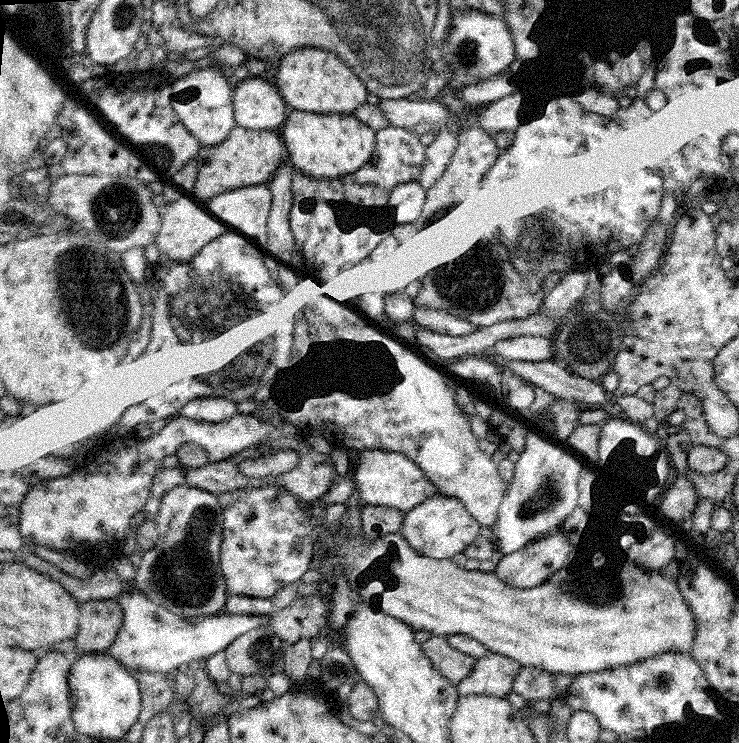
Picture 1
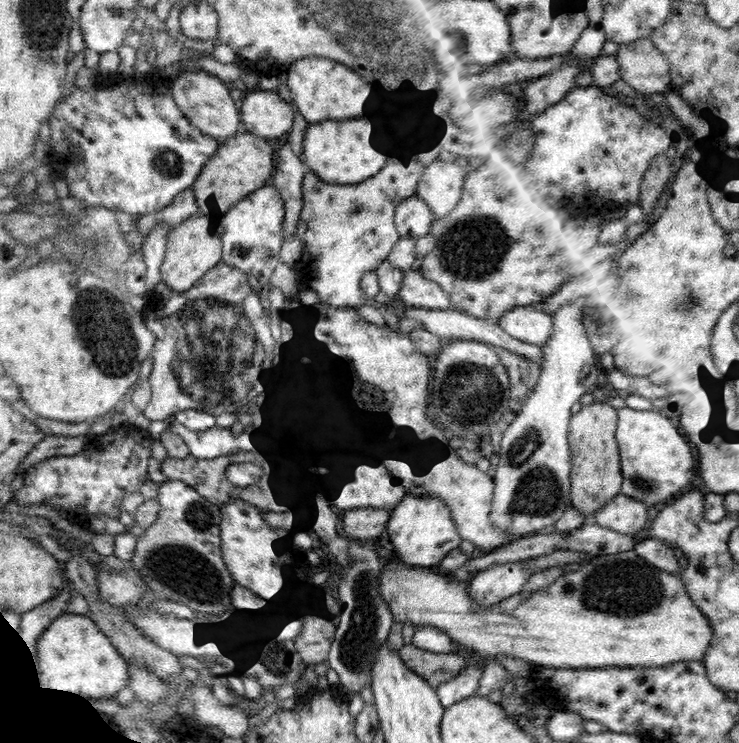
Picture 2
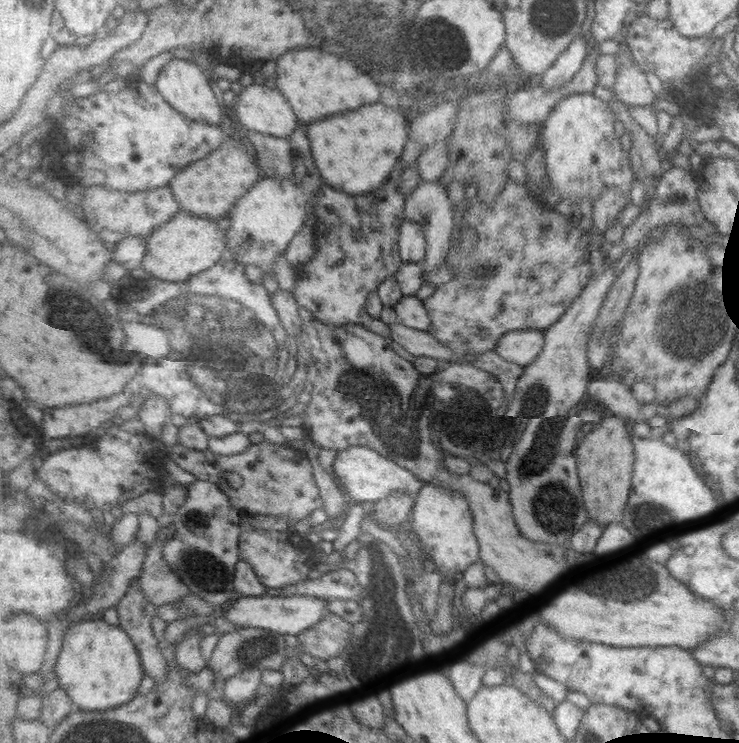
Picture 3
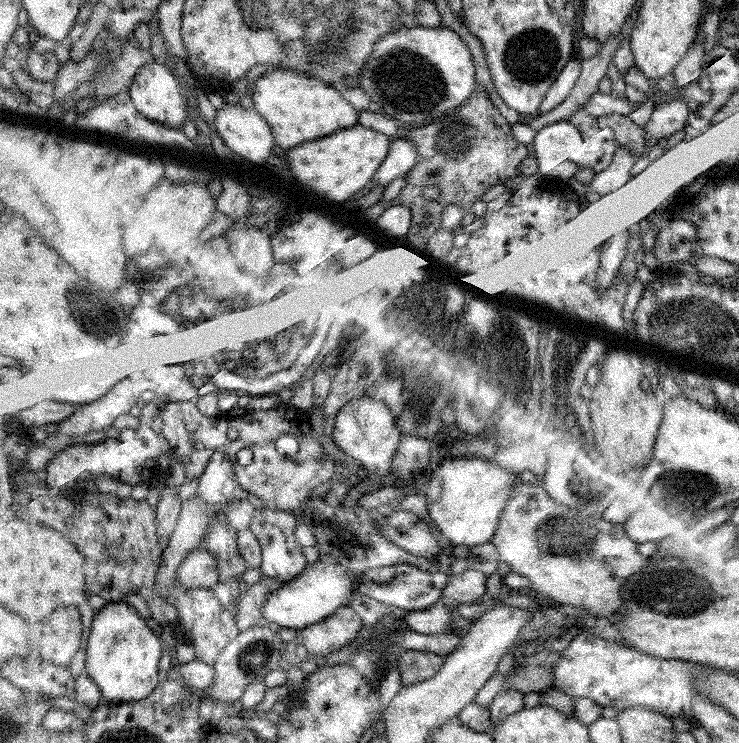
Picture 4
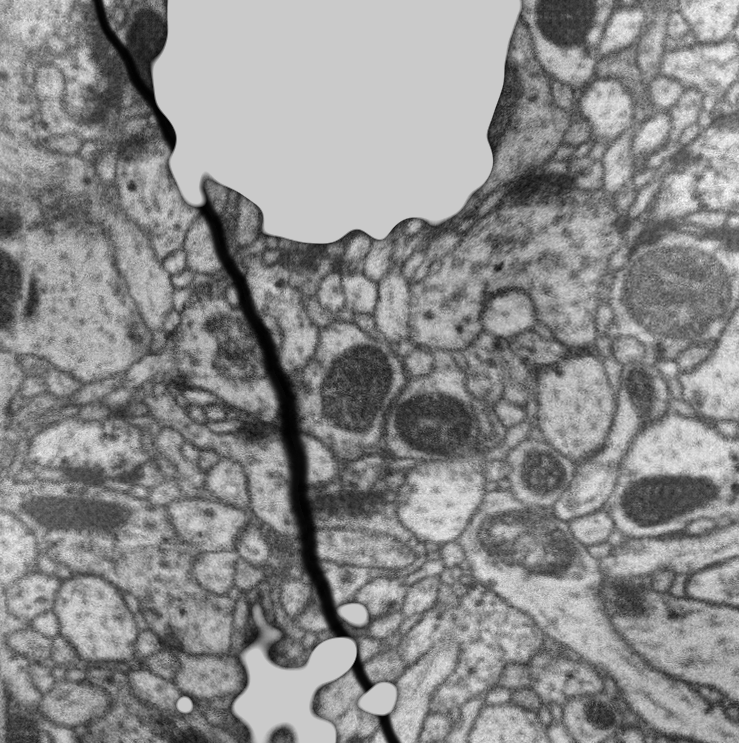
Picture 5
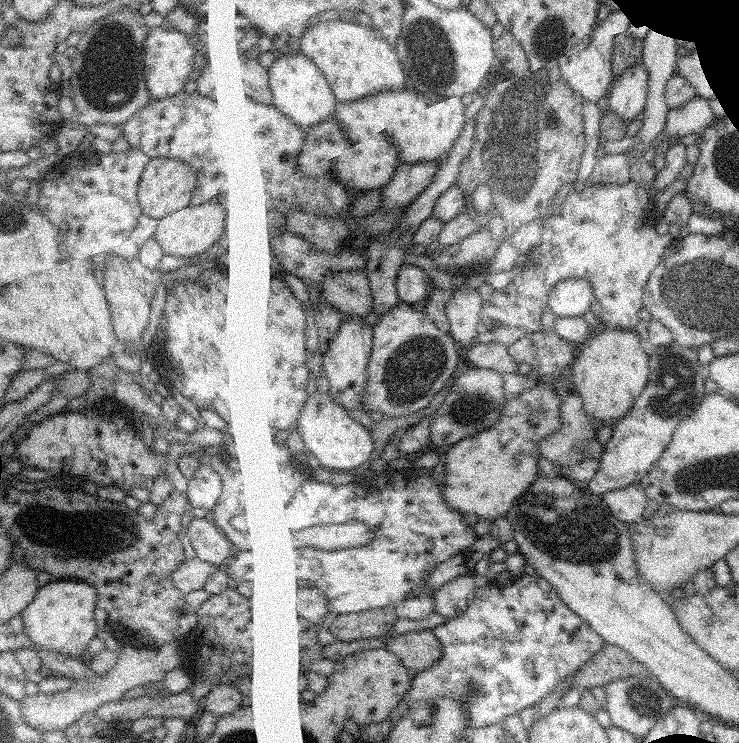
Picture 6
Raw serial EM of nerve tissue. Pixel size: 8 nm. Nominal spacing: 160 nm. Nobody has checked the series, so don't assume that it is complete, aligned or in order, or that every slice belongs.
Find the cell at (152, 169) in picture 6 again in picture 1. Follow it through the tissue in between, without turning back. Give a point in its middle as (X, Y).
(246, 158)

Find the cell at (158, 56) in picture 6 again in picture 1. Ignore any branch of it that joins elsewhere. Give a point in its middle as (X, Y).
(207, 105)

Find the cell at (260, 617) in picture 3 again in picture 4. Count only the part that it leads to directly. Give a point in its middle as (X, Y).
(348, 542)

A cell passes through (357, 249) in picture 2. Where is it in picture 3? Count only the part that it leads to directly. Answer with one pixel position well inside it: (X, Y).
(356, 242)

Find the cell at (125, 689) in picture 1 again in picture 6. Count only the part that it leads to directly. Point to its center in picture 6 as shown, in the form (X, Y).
(60, 619)

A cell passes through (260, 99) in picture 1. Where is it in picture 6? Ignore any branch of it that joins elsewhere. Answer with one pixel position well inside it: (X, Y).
(301, 90)

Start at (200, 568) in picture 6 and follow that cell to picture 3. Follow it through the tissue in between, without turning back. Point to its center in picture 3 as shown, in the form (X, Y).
(162, 586)

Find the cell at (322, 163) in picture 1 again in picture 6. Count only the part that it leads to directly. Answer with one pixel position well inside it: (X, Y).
(426, 121)

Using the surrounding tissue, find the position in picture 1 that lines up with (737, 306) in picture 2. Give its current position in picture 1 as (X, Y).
(738, 330)

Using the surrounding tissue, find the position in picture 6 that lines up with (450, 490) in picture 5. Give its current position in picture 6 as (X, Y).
(486, 470)

